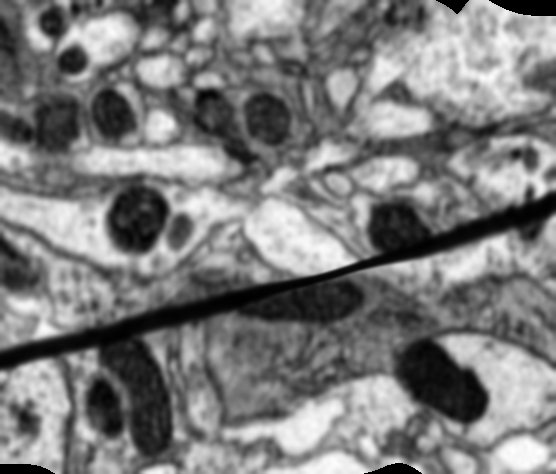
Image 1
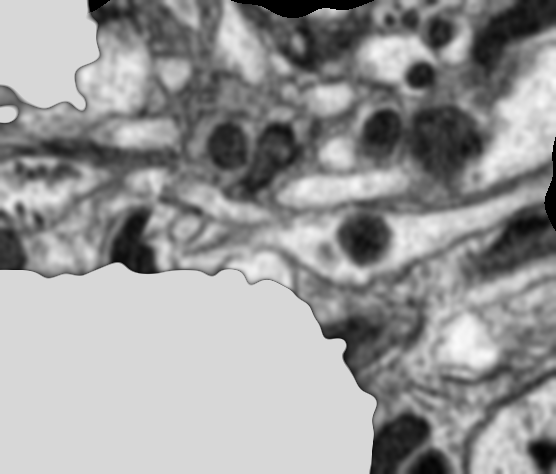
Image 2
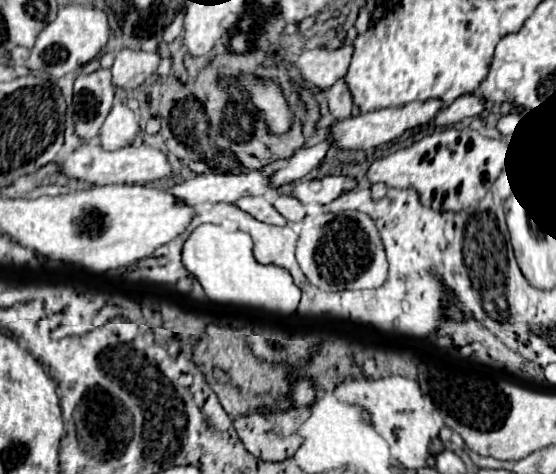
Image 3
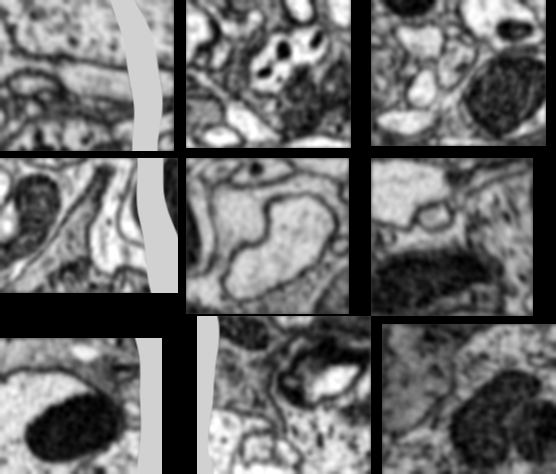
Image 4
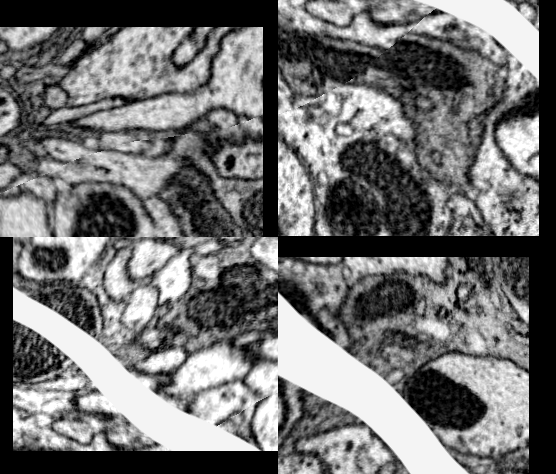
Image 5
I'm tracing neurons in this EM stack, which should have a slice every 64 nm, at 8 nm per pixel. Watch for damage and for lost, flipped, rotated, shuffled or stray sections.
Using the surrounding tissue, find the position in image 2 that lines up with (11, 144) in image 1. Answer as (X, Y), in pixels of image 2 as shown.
(481, 159)

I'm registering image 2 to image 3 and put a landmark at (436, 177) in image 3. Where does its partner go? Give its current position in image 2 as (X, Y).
(43, 195)

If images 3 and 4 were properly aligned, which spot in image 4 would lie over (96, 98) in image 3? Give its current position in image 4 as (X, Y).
(449, 67)

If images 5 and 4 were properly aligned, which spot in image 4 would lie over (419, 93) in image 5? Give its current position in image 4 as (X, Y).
(416, 311)

